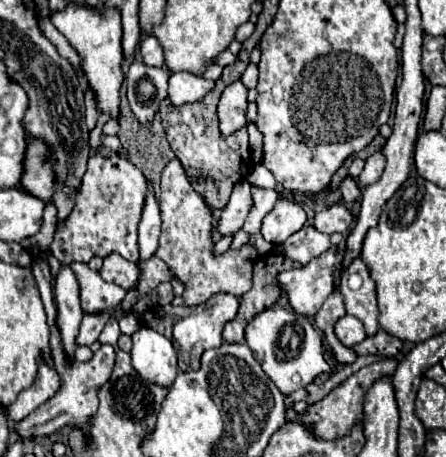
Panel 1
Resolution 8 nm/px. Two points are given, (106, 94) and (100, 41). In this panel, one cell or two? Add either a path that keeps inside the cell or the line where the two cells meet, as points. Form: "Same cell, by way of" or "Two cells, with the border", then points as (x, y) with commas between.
Same cell, by way of (88, 47)

